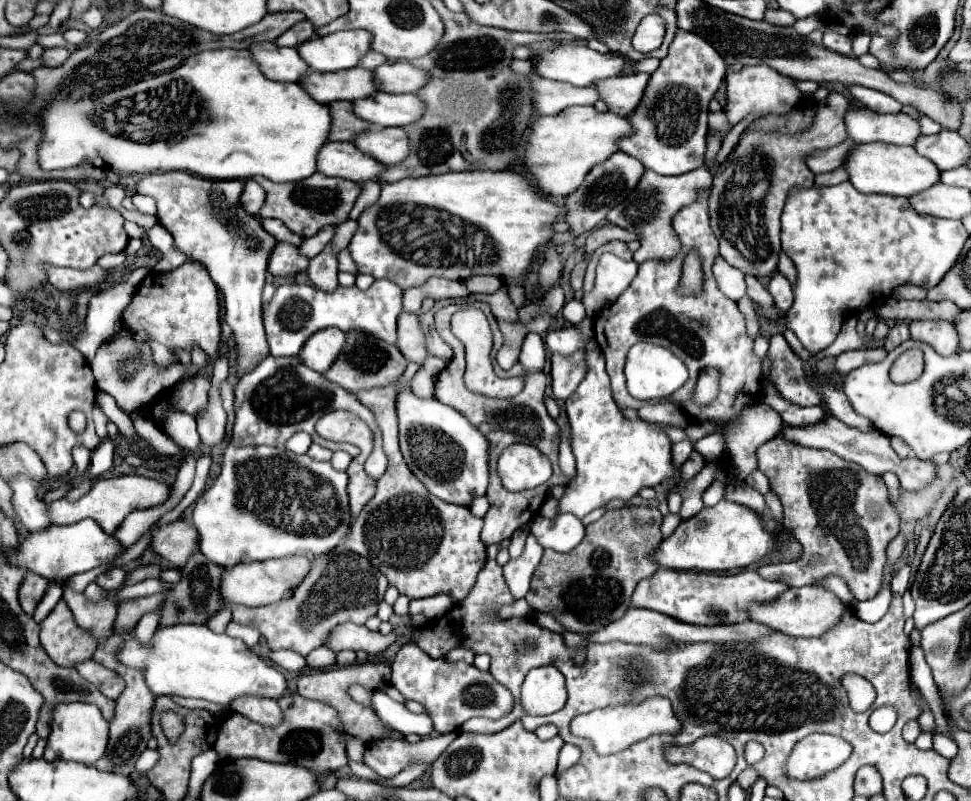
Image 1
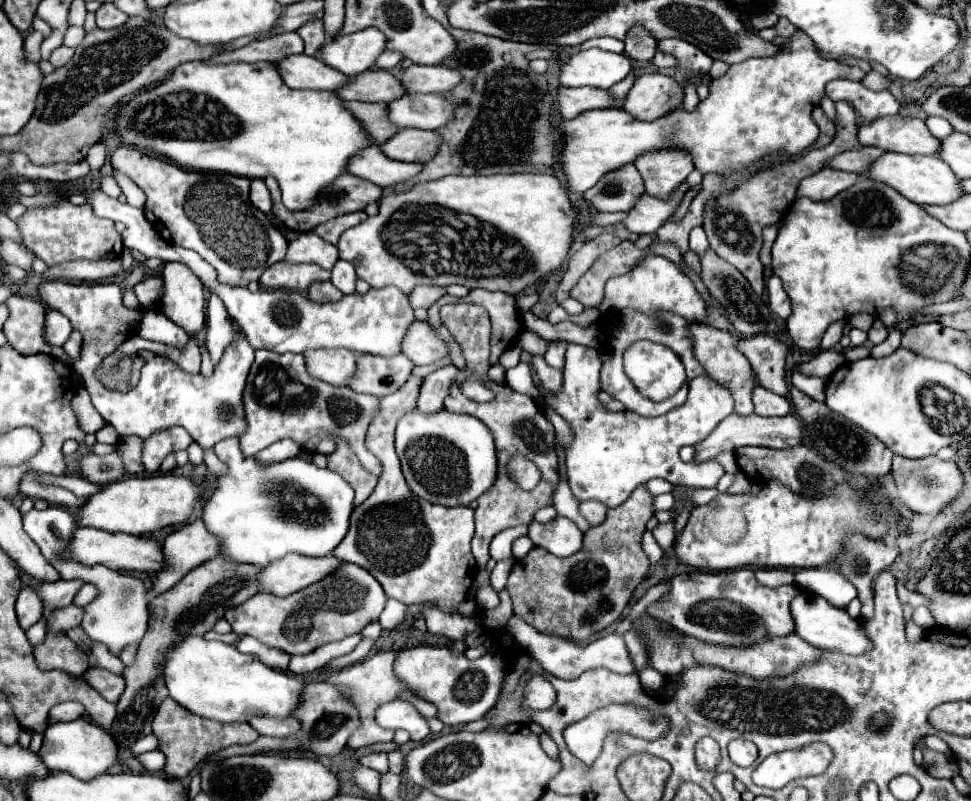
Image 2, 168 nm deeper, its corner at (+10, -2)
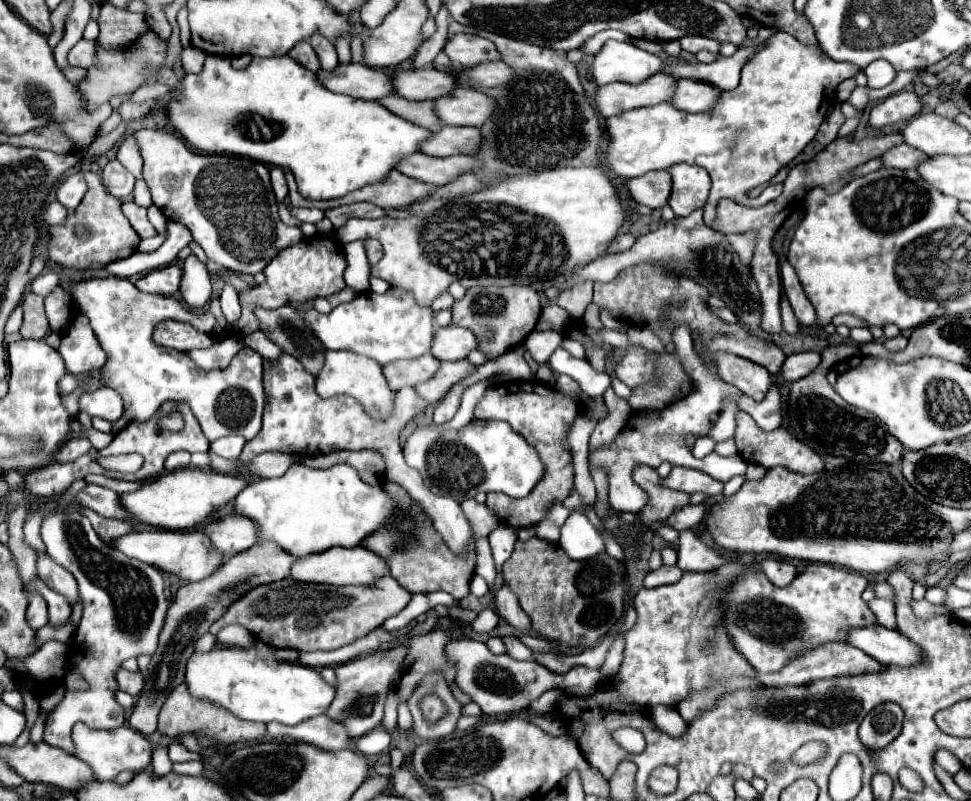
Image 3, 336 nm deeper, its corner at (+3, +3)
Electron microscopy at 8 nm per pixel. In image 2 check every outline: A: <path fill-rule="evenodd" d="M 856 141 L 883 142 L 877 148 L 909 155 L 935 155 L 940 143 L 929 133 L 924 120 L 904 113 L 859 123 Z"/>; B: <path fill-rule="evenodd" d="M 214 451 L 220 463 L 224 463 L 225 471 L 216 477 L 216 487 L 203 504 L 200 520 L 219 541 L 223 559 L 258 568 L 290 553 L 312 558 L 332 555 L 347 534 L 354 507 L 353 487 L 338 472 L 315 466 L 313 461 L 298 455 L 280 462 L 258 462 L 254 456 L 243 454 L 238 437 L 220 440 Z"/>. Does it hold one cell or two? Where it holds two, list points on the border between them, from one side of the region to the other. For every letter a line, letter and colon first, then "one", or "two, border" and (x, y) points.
A: one
B: one

